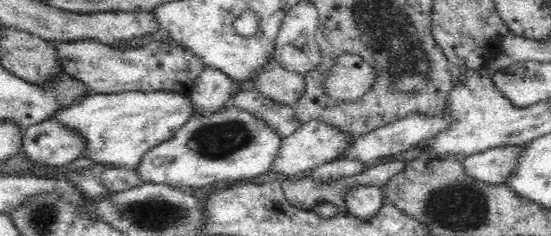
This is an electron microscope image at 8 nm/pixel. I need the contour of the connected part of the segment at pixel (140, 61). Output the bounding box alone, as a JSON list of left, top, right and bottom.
[48,39,206,93]

